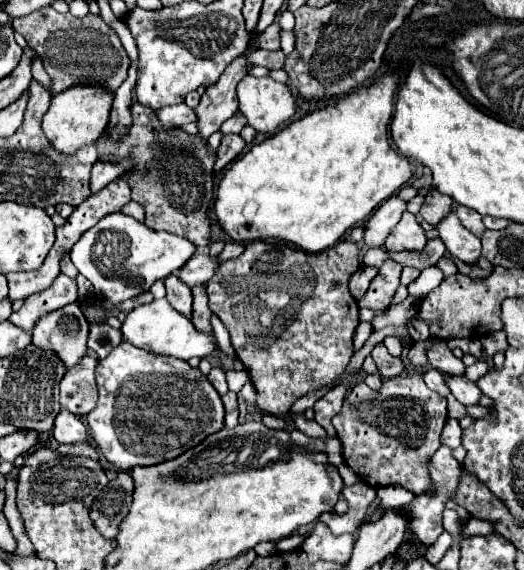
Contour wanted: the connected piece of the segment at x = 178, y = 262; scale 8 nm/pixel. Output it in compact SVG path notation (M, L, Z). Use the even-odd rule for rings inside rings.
M121 212L105 216L99 224L87 230L71 250L75 268L93 284L99 298L121 304L127 298L143 294L155 280L167 278L185 266L197 246L183 236L157 232Z

